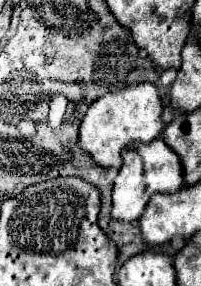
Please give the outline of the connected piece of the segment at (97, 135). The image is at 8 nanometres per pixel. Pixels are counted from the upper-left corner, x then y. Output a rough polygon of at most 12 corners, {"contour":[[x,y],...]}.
{"contour":[[141,82],[89,106],[79,146],[119,168],[129,142],[165,126],[157,86]]}

